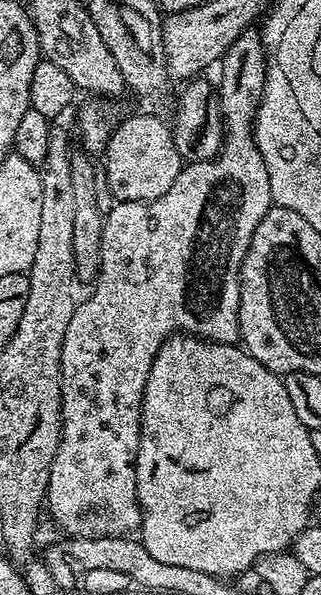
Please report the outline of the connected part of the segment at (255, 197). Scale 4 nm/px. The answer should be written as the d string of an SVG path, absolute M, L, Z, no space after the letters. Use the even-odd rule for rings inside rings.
M246 30L235 38L235 42L226 50L219 61L221 68L221 88L219 84L219 111L223 125L221 153L214 160L204 160L194 164L186 163L181 169L179 178L163 194L163 198L155 198L147 202L114 203L113 209L104 213L103 242L101 243L101 270L96 280L92 281L93 293L86 298L85 304L78 303L71 314L71 322L67 322L67 330L63 334L63 350L61 351L61 441L57 447L55 458L49 467L49 485L45 487L45 504L47 512L65 531L69 538L79 536L127 536L136 533L141 527L141 503L137 500L137 451L141 441L141 403L143 390L147 386L147 378L151 374L151 366L155 362L155 354L163 346L163 342L174 334L200 336L202 340L210 340L216 344L237 344L241 339L239 330L239 306L241 305L241 267L243 258L251 246L251 234L255 234L255 226L263 222L263 214L274 207L271 198L271 182L267 178L267 166L263 162L263 154L259 154L259 146L253 141L253 119L257 117L257 107L261 104L265 89L265 47L261 45L261 37L256 31Z

